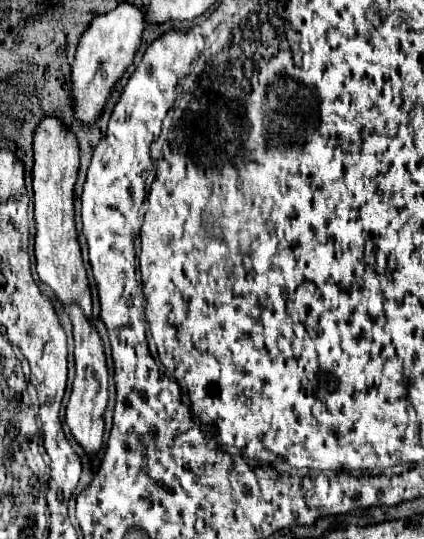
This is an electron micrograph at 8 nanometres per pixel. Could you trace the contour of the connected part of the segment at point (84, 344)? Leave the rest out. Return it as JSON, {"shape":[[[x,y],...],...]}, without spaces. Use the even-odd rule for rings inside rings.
{"shape":[[[69,308],[69,316],[73,322],[73,336],[75,336],[75,380],[73,380],[73,392],[67,404],[67,426],[77,440],[77,444],[83,448],[87,456],[97,456],[103,446],[103,414],[107,408],[107,364],[105,364],[105,352],[101,338],[97,330],[85,320],[79,308]]]}

